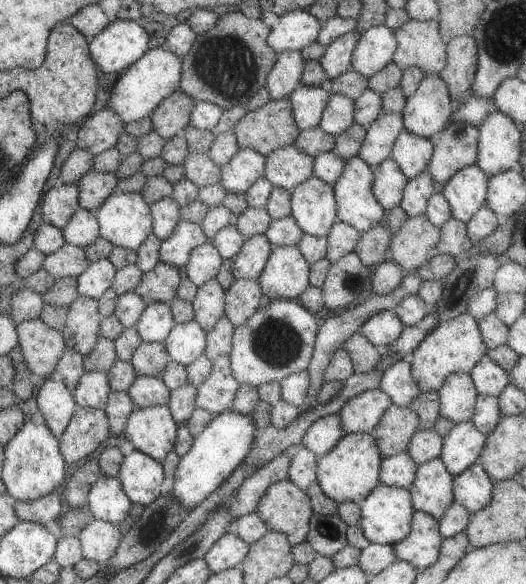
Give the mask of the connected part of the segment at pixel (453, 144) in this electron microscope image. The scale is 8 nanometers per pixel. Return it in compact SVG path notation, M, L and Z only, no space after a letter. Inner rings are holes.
M449 120L437 132L429 163L426 165L430 180L444 184L459 170L474 164L478 128L464 121Z

